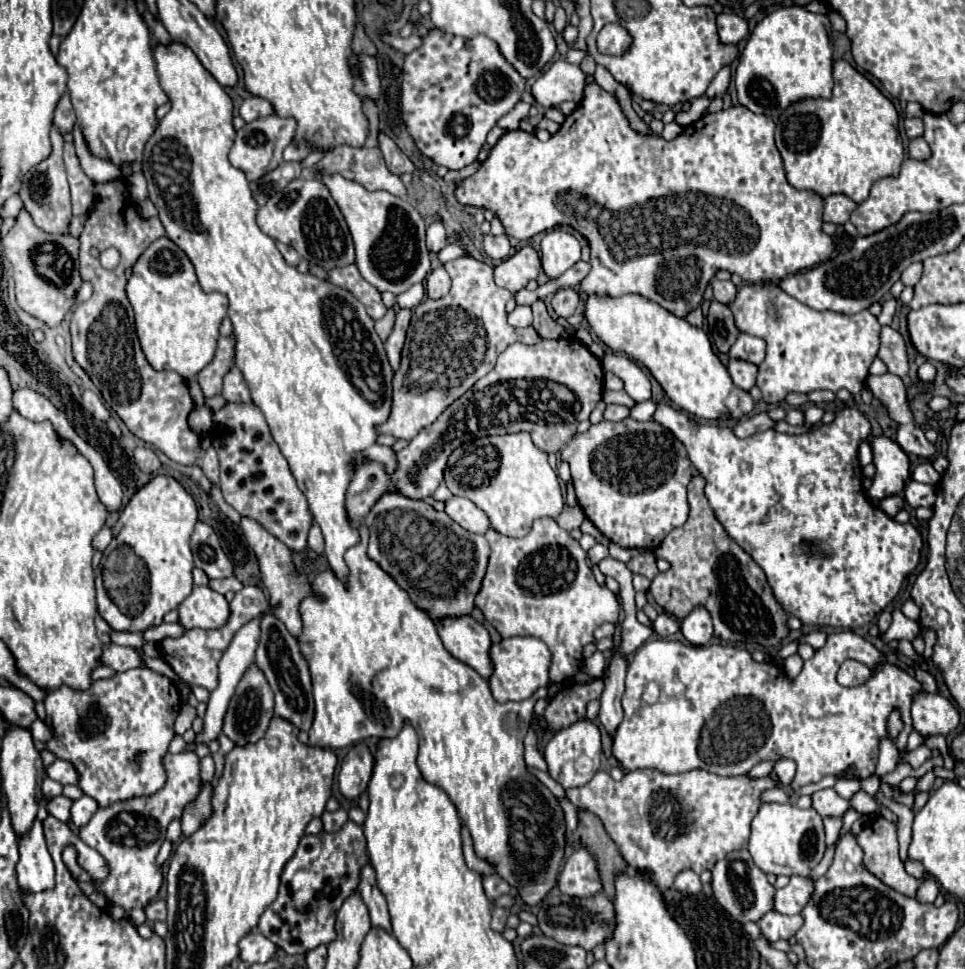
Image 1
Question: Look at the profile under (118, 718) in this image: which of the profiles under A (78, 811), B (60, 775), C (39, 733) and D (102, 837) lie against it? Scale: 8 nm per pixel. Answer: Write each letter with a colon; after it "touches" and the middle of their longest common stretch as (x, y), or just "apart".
A: touches (92, 798)
B: touches (73, 765)
C: touches (52, 733)
D: touches (143, 796)

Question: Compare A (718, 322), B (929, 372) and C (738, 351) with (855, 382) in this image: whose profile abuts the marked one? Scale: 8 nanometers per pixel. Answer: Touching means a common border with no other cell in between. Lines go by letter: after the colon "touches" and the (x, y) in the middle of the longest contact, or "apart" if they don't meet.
A: touches (734, 318)
B: apart
C: touches (762, 338)

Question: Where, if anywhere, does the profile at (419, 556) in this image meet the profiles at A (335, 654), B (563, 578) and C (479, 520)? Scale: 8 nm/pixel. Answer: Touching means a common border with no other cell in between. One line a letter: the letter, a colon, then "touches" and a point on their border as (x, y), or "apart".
A: touches (394, 578)
B: touches (486, 568)
C: touches (460, 524)

